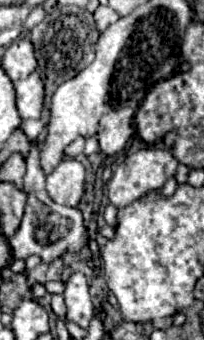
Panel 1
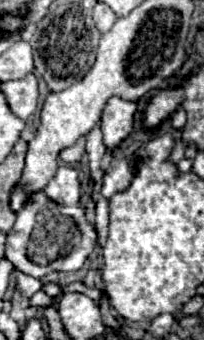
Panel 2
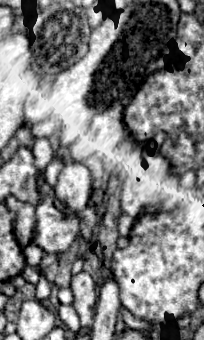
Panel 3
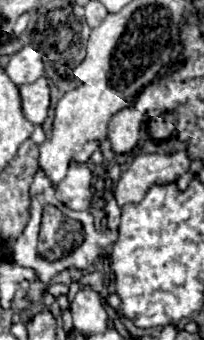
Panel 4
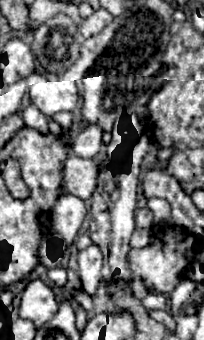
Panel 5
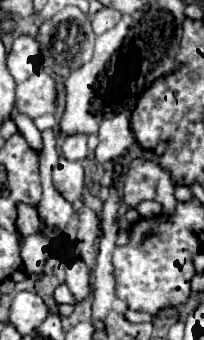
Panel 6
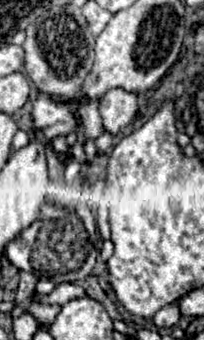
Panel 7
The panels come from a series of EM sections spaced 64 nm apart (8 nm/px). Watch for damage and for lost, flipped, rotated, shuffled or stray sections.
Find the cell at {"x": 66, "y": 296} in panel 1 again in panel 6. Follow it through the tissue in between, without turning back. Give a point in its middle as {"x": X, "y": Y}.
{"x": 77, "y": 279}

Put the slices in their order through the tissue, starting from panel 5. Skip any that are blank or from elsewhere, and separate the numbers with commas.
5, 6, 3, 1, 4, 2, 7

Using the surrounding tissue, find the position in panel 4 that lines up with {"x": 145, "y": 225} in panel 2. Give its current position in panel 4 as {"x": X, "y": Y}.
{"x": 154, "y": 229}

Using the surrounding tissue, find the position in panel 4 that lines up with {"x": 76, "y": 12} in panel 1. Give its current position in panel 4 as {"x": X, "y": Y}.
{"x": 67, "y": 8}

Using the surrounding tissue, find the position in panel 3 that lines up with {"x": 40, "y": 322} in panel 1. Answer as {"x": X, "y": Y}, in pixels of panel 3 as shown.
{"x": 46, "y": 327}

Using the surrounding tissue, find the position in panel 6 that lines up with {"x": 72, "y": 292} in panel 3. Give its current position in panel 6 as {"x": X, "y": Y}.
{"x": 66, "y": 287}

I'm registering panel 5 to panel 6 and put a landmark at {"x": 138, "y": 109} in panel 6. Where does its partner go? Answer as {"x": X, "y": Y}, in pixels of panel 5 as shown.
{"x": 150, "y": 107}

